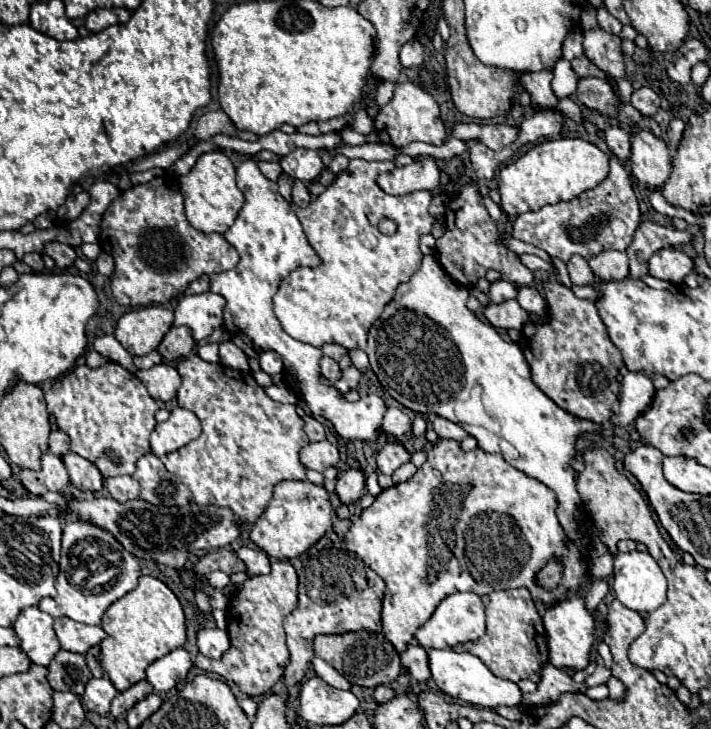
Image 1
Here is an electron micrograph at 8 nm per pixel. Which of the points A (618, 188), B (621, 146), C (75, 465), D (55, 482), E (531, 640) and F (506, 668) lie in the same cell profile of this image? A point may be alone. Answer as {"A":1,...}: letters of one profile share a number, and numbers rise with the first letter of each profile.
{"A":1,"B":2,"C":3,"D":4,"E":5,"F":5}

